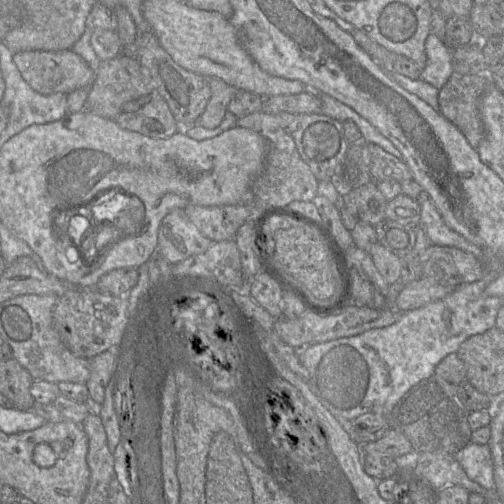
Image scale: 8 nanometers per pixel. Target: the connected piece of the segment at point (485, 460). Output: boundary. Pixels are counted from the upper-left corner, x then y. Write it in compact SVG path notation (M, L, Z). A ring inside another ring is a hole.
M469 442L453 456L469 479L485 489L495 489L493 460L488 444Z

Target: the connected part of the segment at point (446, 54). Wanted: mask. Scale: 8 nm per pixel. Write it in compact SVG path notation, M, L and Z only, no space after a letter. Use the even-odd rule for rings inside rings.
M429 34L425 41L426 66L420 78L437 89L441 89L454 73L452 52L435 34Z

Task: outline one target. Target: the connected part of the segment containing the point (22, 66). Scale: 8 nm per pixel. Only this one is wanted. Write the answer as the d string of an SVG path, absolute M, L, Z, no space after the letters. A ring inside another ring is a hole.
M72 50L22 51L13 54L14 62L29 86L42 95L69 94L77 89L88 89L95 78L94 69Z

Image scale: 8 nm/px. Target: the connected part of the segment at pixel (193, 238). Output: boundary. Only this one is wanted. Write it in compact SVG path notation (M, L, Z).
M183 208L170 211L158 228L158 252L172 265L206 251L211 242L188 218Z

